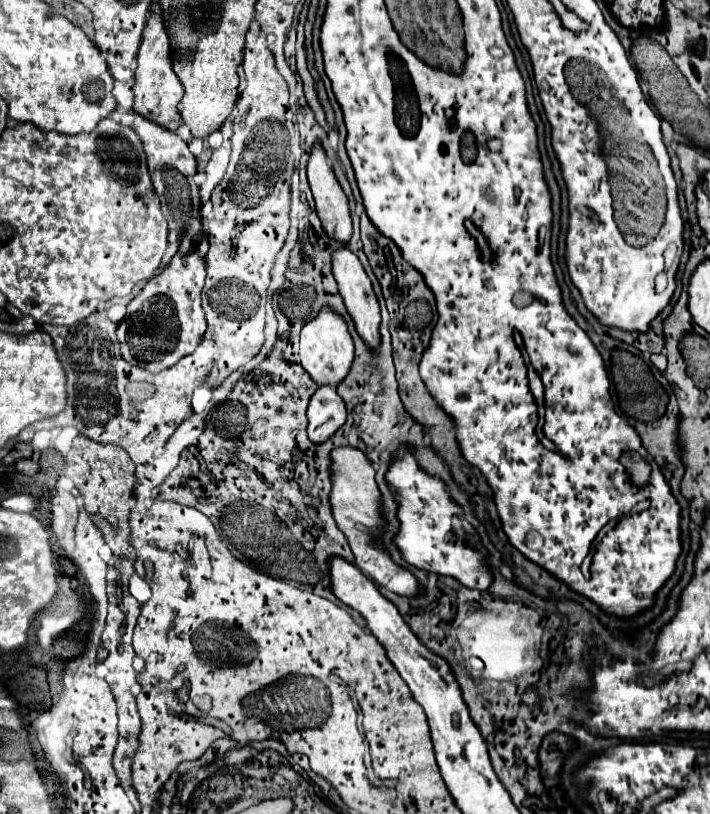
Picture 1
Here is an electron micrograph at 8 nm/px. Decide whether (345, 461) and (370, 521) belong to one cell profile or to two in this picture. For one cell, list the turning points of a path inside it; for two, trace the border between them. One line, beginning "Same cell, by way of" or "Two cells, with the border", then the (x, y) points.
Same cell, by way of (374, 519)

